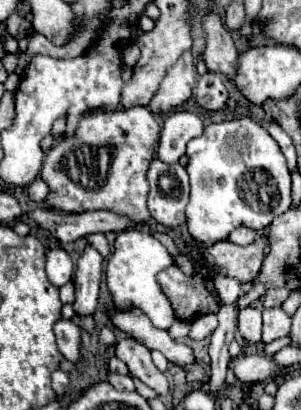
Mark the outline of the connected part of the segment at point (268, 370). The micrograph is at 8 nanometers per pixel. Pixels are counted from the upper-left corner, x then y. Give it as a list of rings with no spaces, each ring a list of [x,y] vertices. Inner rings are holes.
[[[268,355],[236,357],[236,359],[230,359],[228,367],[234,371],[238,381],[266,381],[282,373],[282,369],[278,369],[272,363],[272,357]]]

